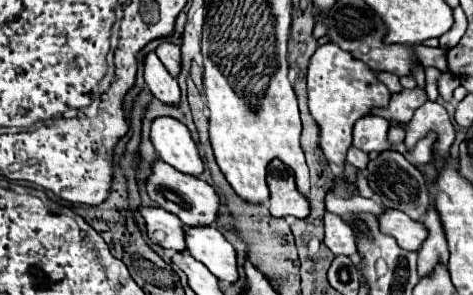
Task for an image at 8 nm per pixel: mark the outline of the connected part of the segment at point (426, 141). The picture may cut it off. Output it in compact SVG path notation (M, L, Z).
M429 134L429 136L425 136L423 140L419 140L419 144L415 146L413 152L407 152L405 146L403 146L403 148L401 148L401 146L393 146L393 150L399 150L399 152L403 150L405 158L407 158L413 166L421 166L421 164L427 164L427 162L433 160L433 142L435 142L435 136Z

